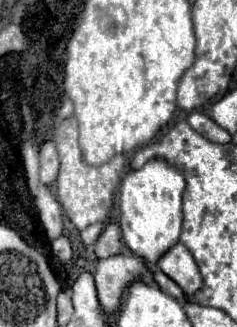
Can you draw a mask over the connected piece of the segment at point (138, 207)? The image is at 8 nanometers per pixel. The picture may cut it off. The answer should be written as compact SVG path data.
M152 159L142 169L126 173L120 187L120 227L124 243L154 267L168 253L182 233L182 191L184 175L168 161Z

